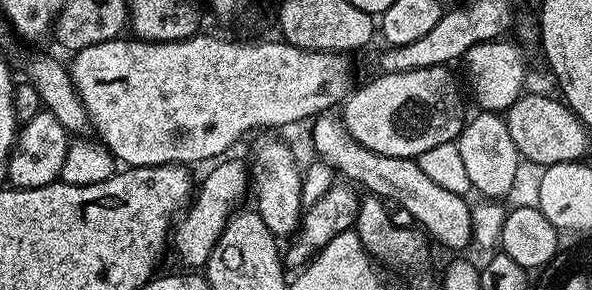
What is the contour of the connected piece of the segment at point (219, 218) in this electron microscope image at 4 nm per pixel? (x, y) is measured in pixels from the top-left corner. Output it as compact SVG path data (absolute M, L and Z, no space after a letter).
M229 159L218 160L212 166L214 169L202 181L200 178L195 196L190 200L184 212L180 214L179 220L171 230L172 252L173 249L177 252L178 259L185 264L182 266L193 271L200 270L209 262L209 256L215 243L219 243L219 235L225 230L225 225L238 206L244 202L241 200L244 199L245 193L247 197L251 189L251 173L247 165L247 170L245 170L243 162L225 160Z

